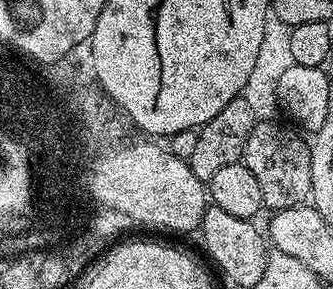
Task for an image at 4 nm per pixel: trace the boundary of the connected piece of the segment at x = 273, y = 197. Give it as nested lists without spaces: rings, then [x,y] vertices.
[[[278,120],[256,121],[249,139],[245,139],[242,165],[253,171],[257,183],[261,183],[261,199],[267,211],[288,209],[304,204],[311,195],[311,147],[302,141],[294,128],[278,125]]]

